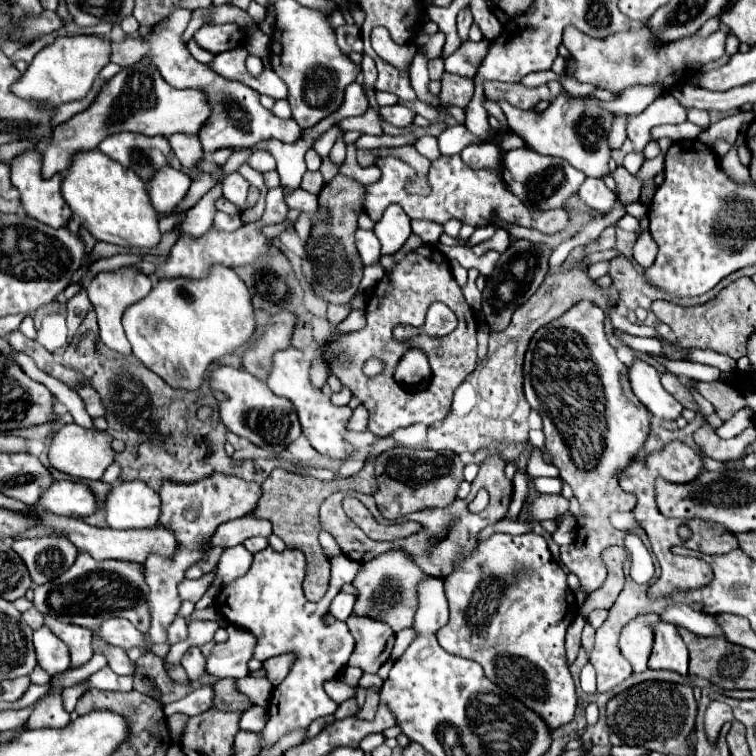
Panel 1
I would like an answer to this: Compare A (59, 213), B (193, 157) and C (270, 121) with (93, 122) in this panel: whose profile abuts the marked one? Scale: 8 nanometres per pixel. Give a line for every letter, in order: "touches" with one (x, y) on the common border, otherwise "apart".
A: touches (42, 167)
B: touches (182, 133)
C: touches (175, 86)

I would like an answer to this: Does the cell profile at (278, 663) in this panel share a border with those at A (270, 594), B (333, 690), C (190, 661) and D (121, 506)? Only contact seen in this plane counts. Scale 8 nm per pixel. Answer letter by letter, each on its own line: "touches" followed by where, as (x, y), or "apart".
A: touches (290, 667)
B: apart
C: apart
D: apart

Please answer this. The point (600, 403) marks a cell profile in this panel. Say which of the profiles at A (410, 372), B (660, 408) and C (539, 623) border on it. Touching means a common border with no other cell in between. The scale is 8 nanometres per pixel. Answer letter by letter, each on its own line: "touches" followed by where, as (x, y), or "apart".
A: apart
B: touches (641, 402)
C: touches (562, 566)

